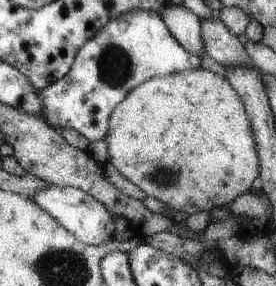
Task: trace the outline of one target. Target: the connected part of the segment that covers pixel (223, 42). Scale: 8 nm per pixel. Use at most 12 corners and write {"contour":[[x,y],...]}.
{"contour":[[218,19],[200,20],[203,48],[224,66],[256,68]]}

